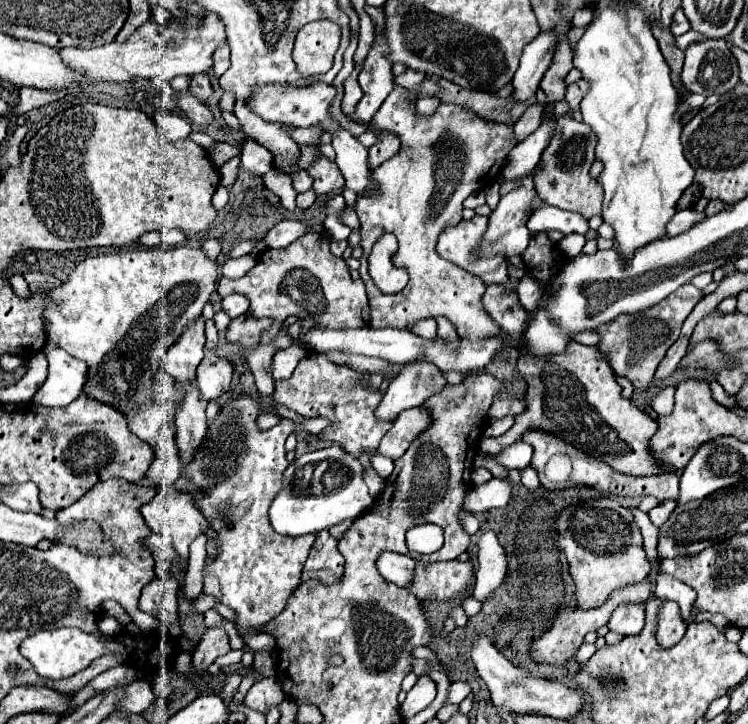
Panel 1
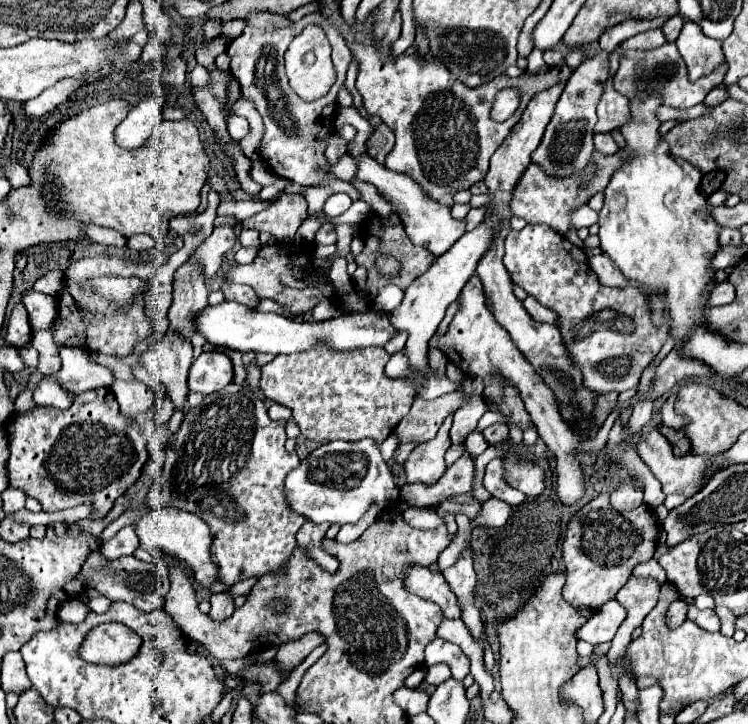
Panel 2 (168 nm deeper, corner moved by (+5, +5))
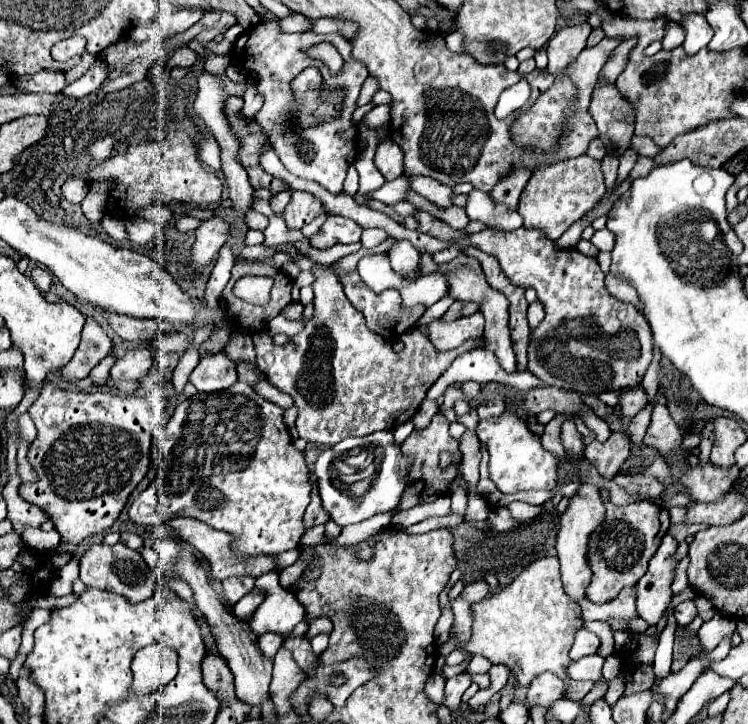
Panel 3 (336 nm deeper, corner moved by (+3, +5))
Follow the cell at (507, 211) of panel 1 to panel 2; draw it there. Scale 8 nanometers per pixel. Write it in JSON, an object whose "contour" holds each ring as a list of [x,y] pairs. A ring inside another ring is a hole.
{"contour":[[[490,214],[476,230],[464,234],[446,254],[438,256],[436,262],[420,276],[416,278],[416,282],[412,282],[408,286],[408,290],[404,290],[404,300],[402,304],[390,312],[390,322],[392,326],[396,326],[398,330],[406,330],[410,336],[408,336],[408,342],[406,342],[406,354],[410,358],[410,364],[414,370],[422,372],[428,382],[424,386],[420,386],[418,382],[412,382],[418,390],[418,396],[424,398],[424,400],[436,400],[440,398],[442,394],[448,394],[452,390],[458,388],[458,384],[452,384],[446,376],[436,376],[430,366],[428,366],[428,358],[426,358],[426,352],[428,352],[428,340],[436,334],[438,330],[438,324],[442,322],[444,318],[444,312],[446,308],[460,296],[460,290],[464,288],[466,280],[474,274],[476,266],[478,266],[478,260],[486,254],[486,250],[490,248],[492,240],[494,240],[494,234],[496,234],[496,228],[500,226],[500,218]]]}

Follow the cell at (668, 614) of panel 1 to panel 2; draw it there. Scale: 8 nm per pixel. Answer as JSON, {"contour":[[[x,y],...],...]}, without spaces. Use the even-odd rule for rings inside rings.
{"contour":[[[676,600],[670,604],[668,614],[666,614],[666,624],[670,628],[678,628],[684,620],[686,620],[686,612],[688,612],[688,604],[682,600]]]}

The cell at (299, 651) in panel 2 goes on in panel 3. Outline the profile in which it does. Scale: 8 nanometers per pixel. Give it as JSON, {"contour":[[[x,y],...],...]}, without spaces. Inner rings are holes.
{"contour":[[[316,618],[316,620],[310,622],[310,628],[306,632],[306,638],[312,640],[318,634],[330,634],[330,632],[332,632],[332,622],[328,618]]]}

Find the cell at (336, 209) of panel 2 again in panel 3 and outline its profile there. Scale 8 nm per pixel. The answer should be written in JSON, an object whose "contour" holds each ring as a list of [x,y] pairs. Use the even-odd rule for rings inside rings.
{"contour":[[[350,166],[348,168],[348,176],[344,180],[344,194],[356,196],[356,192],[358,192],[358,172],[356,172],[354,166]]]}

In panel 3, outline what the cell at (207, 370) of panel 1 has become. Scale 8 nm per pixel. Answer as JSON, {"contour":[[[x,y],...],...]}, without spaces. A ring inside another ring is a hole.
{"contour":[[[224,352],[204,354],[190,374],[190,382],[198,392],[226,390],[236,382],[236,362]]]}

